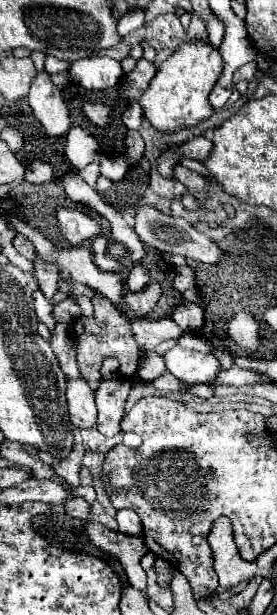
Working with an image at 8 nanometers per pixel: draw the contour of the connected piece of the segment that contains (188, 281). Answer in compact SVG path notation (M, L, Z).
M185 265L184 267L178 269L174 279L174 288L182 293L194 286L195 276L192 269L188 265Z

